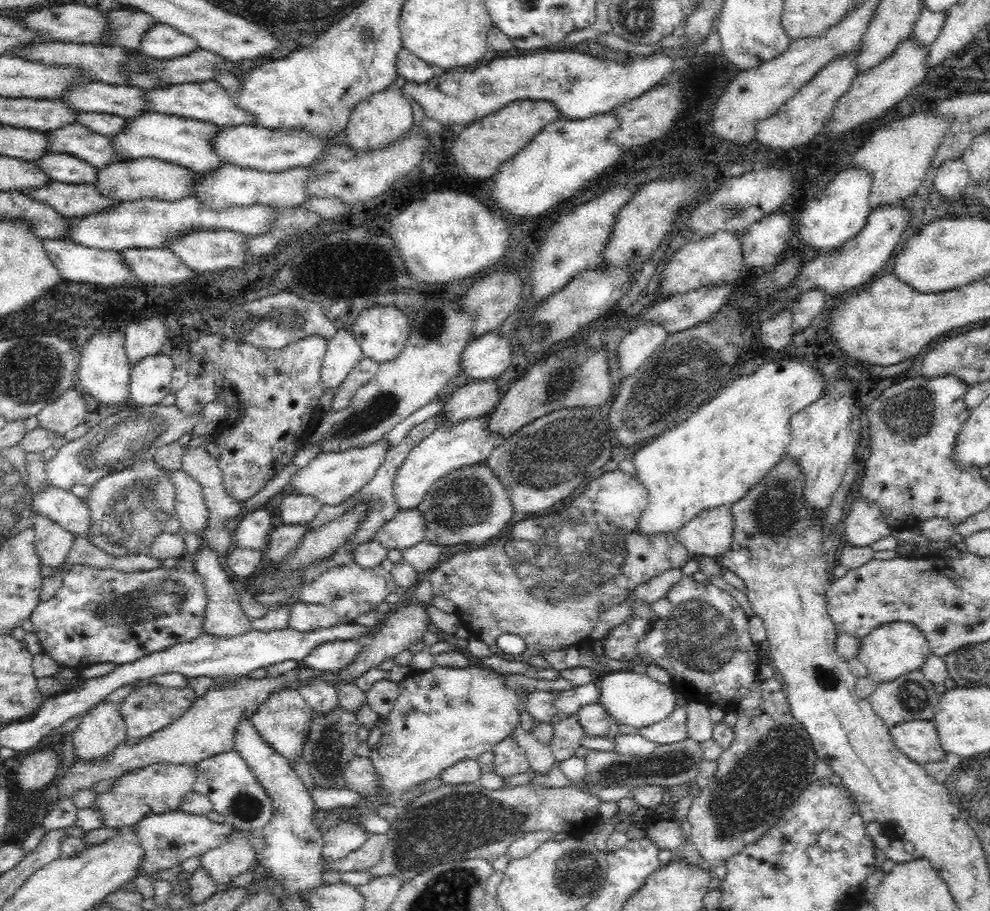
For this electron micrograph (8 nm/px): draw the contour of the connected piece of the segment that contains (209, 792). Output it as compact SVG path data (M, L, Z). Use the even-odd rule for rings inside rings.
M233 749L205 758L197 764L197 771L193 790L206 796L212 802L213 810L226 818L226 823L239 830L259 832L272 818L273 803L239 752Z

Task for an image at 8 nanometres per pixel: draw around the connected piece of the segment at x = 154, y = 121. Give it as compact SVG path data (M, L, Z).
M146 112L137 118L125 119L122 130L114 136L108 136L108 139L112 143L112 149L116 150L116 154L120 154L123 160L155 158L200 173L223 166L211 146L216 132L218 126L212 123Z

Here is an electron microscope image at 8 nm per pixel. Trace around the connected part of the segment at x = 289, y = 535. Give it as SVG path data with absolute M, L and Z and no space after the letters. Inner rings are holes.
M282 525L274 528L269 535L269 544L264 551L264 559L280 565L285 557L297 548L306 532L307 529L302 525Z

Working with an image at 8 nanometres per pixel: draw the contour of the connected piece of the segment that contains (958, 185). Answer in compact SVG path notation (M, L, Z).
M952 159L938 166L934 188L942 197L951 201L959 201L963 200L970 182L969 170L963 159Z

